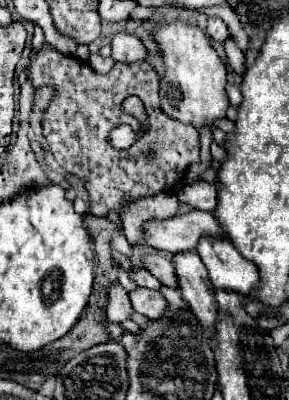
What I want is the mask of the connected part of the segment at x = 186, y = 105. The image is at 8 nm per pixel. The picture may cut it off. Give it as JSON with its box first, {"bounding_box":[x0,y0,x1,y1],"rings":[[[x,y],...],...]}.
{"bounding_box":[153,20,229,128],"rings":[[[173,20],[153,28],[153,40],[159,46],[159,54],[165,64],[161,76],[161,108],[169,118],[193,124],[195,128],[213,126],[215,118],[223,118],[229,108],[225,94],[227,70],[217,52],[211,48],[207,36],[193,24]]]}

